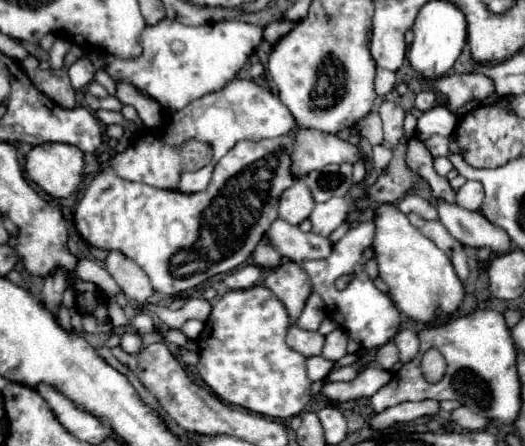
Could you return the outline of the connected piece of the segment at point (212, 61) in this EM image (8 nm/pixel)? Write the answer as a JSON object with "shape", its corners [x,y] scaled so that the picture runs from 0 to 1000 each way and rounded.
{"shape":[[[314,40],[299,58],[280,58],[272,67],[269,81],[272,121],[261,135],[227,135],[219,126],[200,121],[200,143],[204,143],[200,157],[215,179],[246,179],[253,193],[269,197],[269,206],[299,224],[318,251],[337,251],[356,233],[364,233],[368,224],[398,206],[421,202],[436,179],[451,170],[451,161],[467,148],[467,139],[497,94],[501,94],[501,63],[490,54],[474,54],[459,45],[421,45],[387,58],[352,58]]]}

